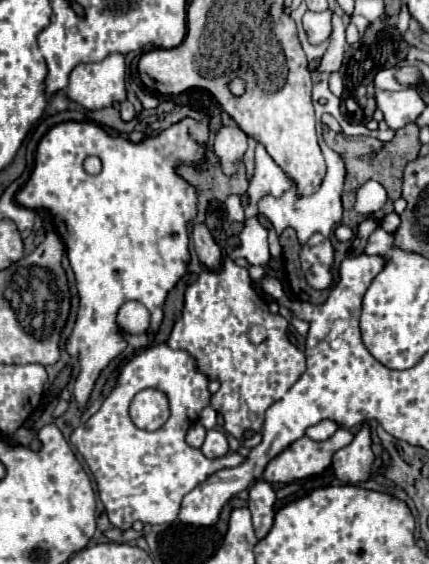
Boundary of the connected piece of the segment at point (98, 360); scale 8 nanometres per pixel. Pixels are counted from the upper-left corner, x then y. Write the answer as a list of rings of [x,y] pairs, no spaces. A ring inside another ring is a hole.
[[[210,116],[202,120],[182,118],[170,128],[156,136],[148,136],[138,144],[124,140],[122,136],[110,136],[96,122],[62,122],[50,128],[40,140],[34,156],[34,168],[28,182],[18,190],[16,202],[30,210],[48,210],[56,222],[56,232],[66,246],[66,256],[70,260],[76,290],[78,308],[72,334],[68,336],[66,350],[80,364],[80,374],[74,382],[74,400],[82,408],[100,372],[126,348],[124,334],[116,322],[120,306],[128,300],[142,302],[150,312],[150,334],[156,334],[162,324],[162,306],[168,292],[186,274],[190,252],[188,252],[188,222],[194,220],[198,212],[198,190],[176,174],[180,164],[192,166],[194,170],[210,170],[208,162],[208,122]],[[96,154],[102,160],[102,172],[90,176],[84,172],[82,162],[86,156]]]

